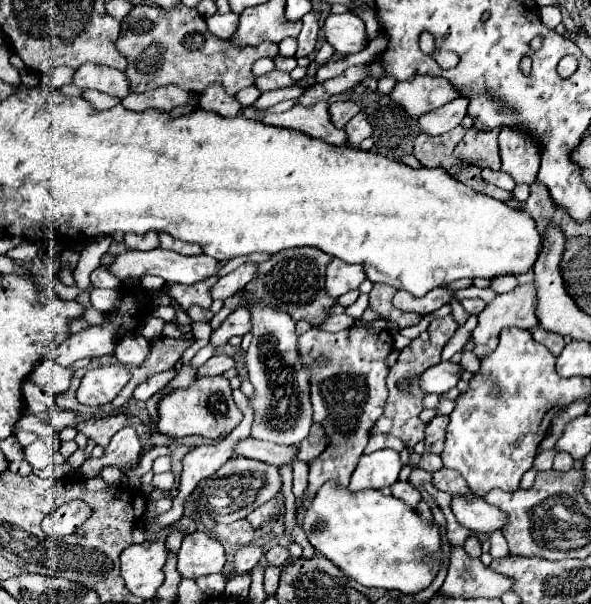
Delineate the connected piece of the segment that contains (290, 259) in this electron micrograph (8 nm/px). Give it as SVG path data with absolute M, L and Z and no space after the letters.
M294 247L294 249L286 249L282 253L272 255L268 261L264 261L264 263L258 265L258 271L256 271L254 281L250 281L244 287L244 293L246 295L234 295L234 297L228 297L224 301L224 307L210 321L212 331L218 329L222 325L222 321L234 309L238 309L238 307L246 307L248 309L256 301L260 301L264 305L270 305L272 309L278 309L278 311L288 313L294 321L304 319L304 321L308 321L314 327L322 325L330 317L328 309L336 305L336 299L330 297L326 293L326 289L324 289L326 265L330 261L332 261L330 255L326 255L326 253L322 253L320 249L314 249L314 247Z

